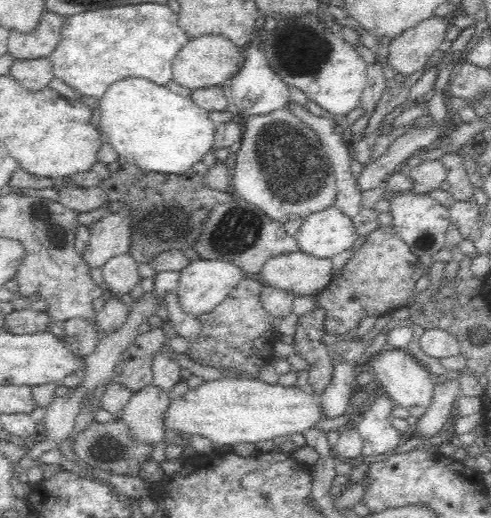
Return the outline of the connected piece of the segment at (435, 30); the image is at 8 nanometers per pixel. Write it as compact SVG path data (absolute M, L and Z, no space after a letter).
M433 16L393 38L388 47L391 69L407 78L425 68L433 52L439 50L451 22L450 17Z

